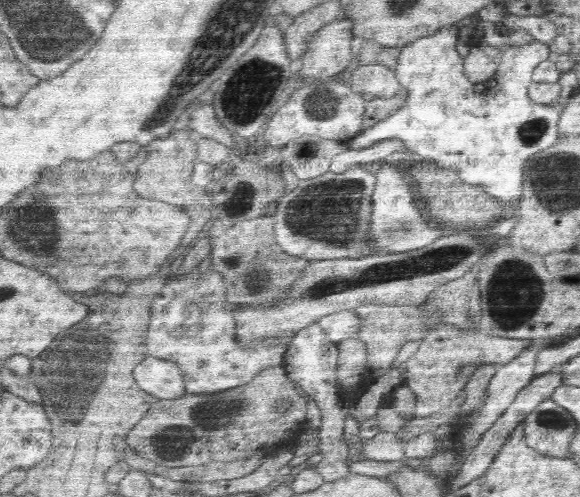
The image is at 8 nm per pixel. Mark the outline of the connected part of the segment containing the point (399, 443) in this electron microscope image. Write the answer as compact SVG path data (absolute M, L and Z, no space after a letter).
M382 430L370 441L363 443L363 458L373 461L397 461L406 458L406 442L394 432Z

